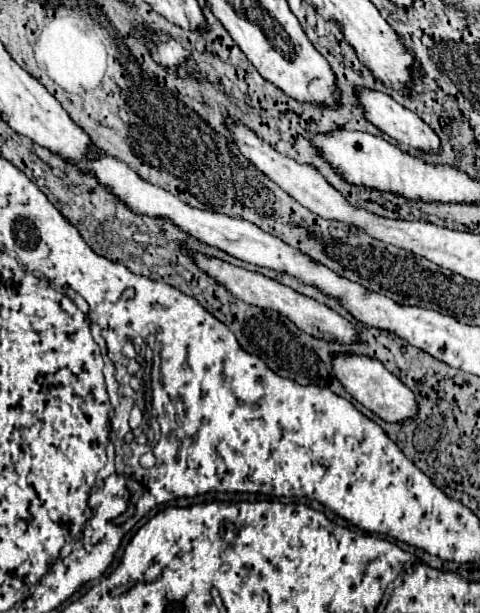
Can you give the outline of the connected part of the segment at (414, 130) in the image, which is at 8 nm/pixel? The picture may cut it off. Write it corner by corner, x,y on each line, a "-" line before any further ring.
356,88
354,90
356,96
358,96
358,102
364,110
364,116
368,122
372,122
376,128
380,128
384,134
388,134
390,138
398,140
400,144
408,144
412,148
418,148
418,150
424,150
424,152
434,152
440,144
438,136
430,130
430,126
418,116
414,114
412,110
404,108
400,102
396,102
392,96
384,94
384,92
378,92
374,88

